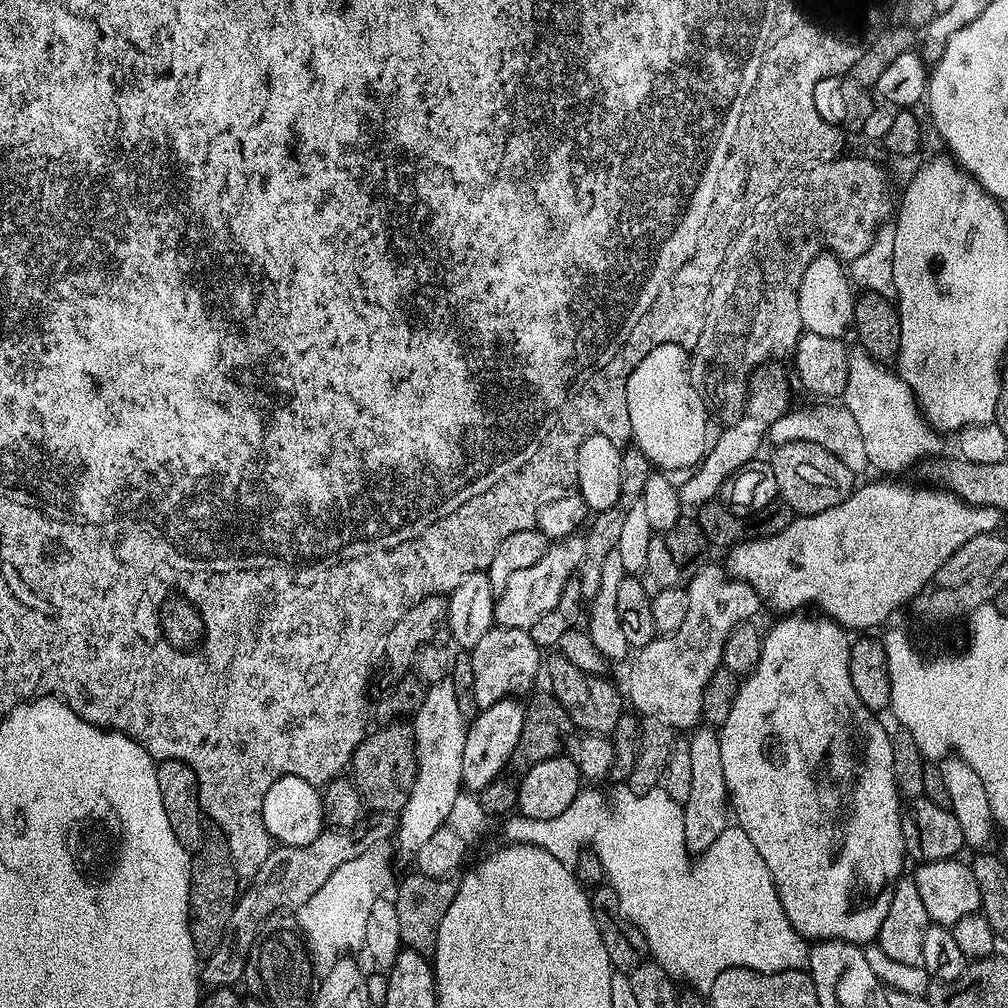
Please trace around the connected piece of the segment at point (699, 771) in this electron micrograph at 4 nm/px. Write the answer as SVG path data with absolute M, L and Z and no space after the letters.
M710 726L697 727L687 739L690 746L690 767L693 779L690 781L690 793L688 799L682 802L683 807L683 830L689 853L699 854L705 852L722 834L730 824L730 801L728 799L728 787L722 767L722 752L719 733Z

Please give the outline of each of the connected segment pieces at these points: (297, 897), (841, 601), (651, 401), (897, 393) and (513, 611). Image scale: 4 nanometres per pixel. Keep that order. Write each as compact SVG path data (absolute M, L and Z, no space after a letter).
M371 813L352 829L329 829L307 846L273 847L258 872L249 881L249 888L243 891L236 902L234 913L227 923L226 934L218 949L209 955L200 971L200 981L207 989L235 987L244 977L246 962L252 952L257 934L263 929L262 922L278 912L294 914L326 884L338 866L353 861L360 854L375 849L378 842L395 833L396 820L389 813Z
M876 478L873 484L861 483L850 494L850 498L846 498L846 502L838 502L838 506L830 506L830 510L822 510L818 514L810 514L809 516L797 515L790 522L790 526L786 526L786 530L782 530L773 536L757 536L754 540L743 540L740 544L733 544L727 549L728 564L726 568L733 577L738 580L744 580L749 584L760 596L761 601L765 605L768 604L774 611L780 612L776 614L796 614L801 610L808 610L813 604L813 609L819 610L829 620L835 620L838 624L843 624L845 629L864 628L860 630L876 630L883 620L888 620L892 616L895 608L907 605L919 592L924 591L935 581L938 570L942 566L942 562L946 562L946 558L950 558L950 554L954 554L954 550L958 550L958 546L966 546L966 542L970 542L970 538L978 536L991 536L997 531L996 528L1000 524L1001 509L991 508L990 506L974 506L967 504L962 497L956 496L953 492L945 492L939 486L924 486L928 488L915 488L912 484L895 484L892 478Z
M663 344L652 348L650 354L638 362L626 386L626 406L630 410L635 447L652 466L665 473L680 468L694 469L704 459L704 444L710 432L706 400L701 389L692 385L687 354L689 356L682 344Z
M859 346L848 353L848 374L842 404L852 413L866 446L869 465L880 474L896 474L912 463L935 457L944 448L945 437L924 419L920 405L904 379Z
M583 535L567 536L562 542L553 543L534 562L534 566L526 566L510 574L506 586L496 596L496 619L495 623L501 628L526 628L534 626L542 614L554 610L558 598L562 596L562 590L568 580L573 579L574 573L579 569L583 558Z

